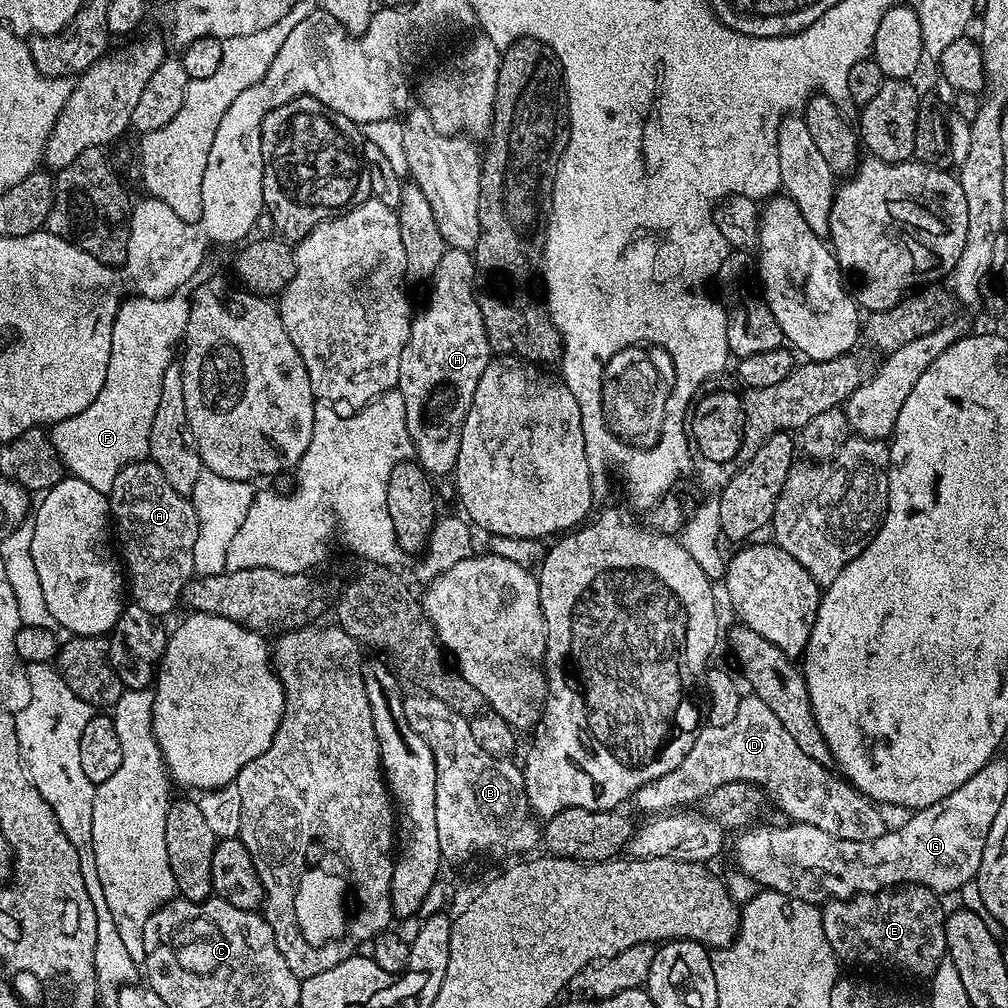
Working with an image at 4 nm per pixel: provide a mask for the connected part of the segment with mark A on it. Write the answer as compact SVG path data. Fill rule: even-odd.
M151 458L118 470L114 486L106 495L131 599L151 616L164 618L176 603L181 603L184 588L194 576L198 514L192 501L166 482L166 474Z

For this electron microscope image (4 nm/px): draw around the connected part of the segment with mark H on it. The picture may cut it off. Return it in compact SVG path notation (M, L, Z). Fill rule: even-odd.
M449 248L442 254L442 262L438 262L438 270L434 270L427 288L428 301L424 304L424 312L417 311L413 315L412 333L408 335L408 341L402 350L402 362L398 362L398 391L406 402L406 430L416 451L414 459L429 477L437 478L436 476L444 476L447 472L449 475L455 469L458 446L462 442L462 426L474 402L478 378L482 378L482 370L486 370L494 353L486 338L486 326L482 322L478 273L472 252Z

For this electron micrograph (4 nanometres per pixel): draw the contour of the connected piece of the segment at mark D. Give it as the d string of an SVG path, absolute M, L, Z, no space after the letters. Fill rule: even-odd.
M748 694L741 699L738 714L734 714L733 720L726 722L726 726L708 724L701 727L696 733L696 741L690 754L686 754L686 758L682 758L682 762L678 762L678 766L670 770L670 774L662 774L662 778L646 782L646 786L636 791L634 804L637 804L642 811L648 812L644 814L667 814L685 806L695 805L692 804L695 800L696 803L703 801L704 797L709 796L714 789L726 782L744 780L747 784L757 784L764 791L765 797L771 803L773 800L788 815L789 821L818 826L818 830L826 830L826 834L834 834L834 838L846 838L850 842L873 840L881 836L886 831L884 816L880 813L883 811L857 788L852 787L847 780L839 775L831 776L828 771L825 765L814 762L810 754L802 754L798 742L790 738L786 726L778 722L774 710L770 710L766 702L762 702L755 694Z

